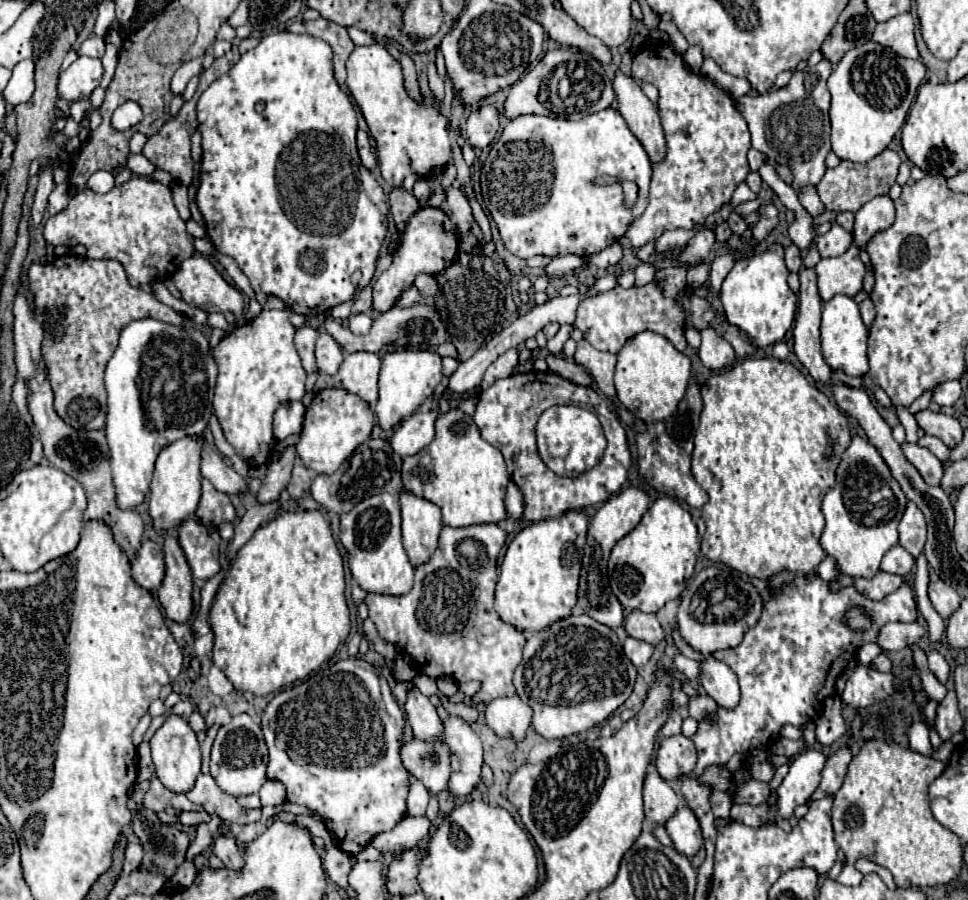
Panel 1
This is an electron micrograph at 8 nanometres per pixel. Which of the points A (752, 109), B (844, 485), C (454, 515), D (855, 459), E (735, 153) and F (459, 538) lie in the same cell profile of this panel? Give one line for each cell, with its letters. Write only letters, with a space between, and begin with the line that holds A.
A
B D
C
E
F

